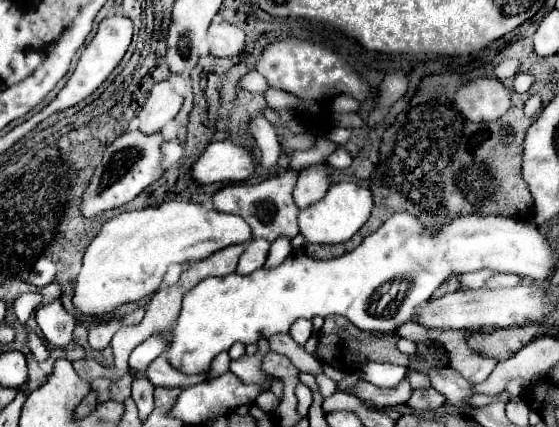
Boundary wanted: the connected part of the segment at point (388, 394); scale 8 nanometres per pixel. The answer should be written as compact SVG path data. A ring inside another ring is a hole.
M404 378L396 387L392 389L380 389L380 387L370 387L370 383L360 381L354 395L364 399L364 401L372 401L374 405L400 405L406 403L412 394L412 388L408 385L408 381Z

